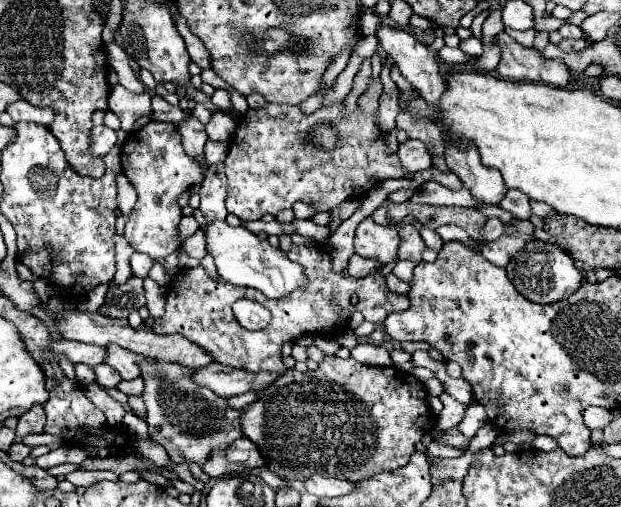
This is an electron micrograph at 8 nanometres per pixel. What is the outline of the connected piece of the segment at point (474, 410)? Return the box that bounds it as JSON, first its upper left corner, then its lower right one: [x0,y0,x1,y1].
[459,402,488,438]

